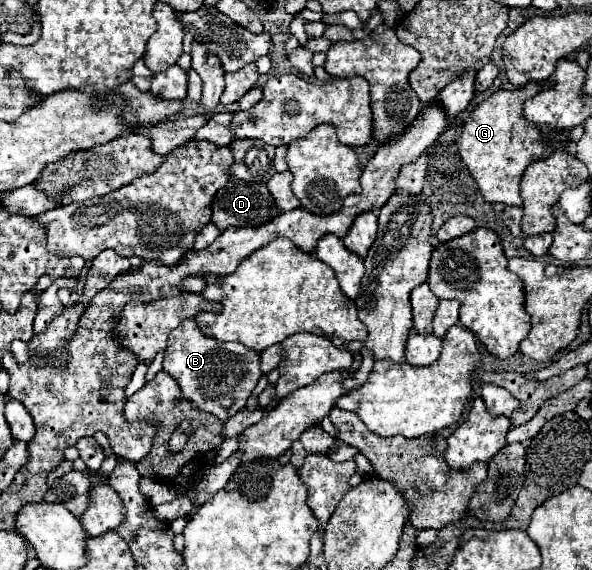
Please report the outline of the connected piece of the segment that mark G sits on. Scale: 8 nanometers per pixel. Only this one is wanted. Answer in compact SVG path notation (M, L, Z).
M530 82L516 90L498 90L490 98L482 100L468 120L462 126L462 132L456 140L458 154L468 166L470 176L476 180L482 196L490 204L508 204L508 206L520 206L520 178L528 164L534 160L540 160L556 150L568 148L568 134L552 129L551 126L542 124L534 126L524 122L522 118L522 104L536 96L538 84Z

